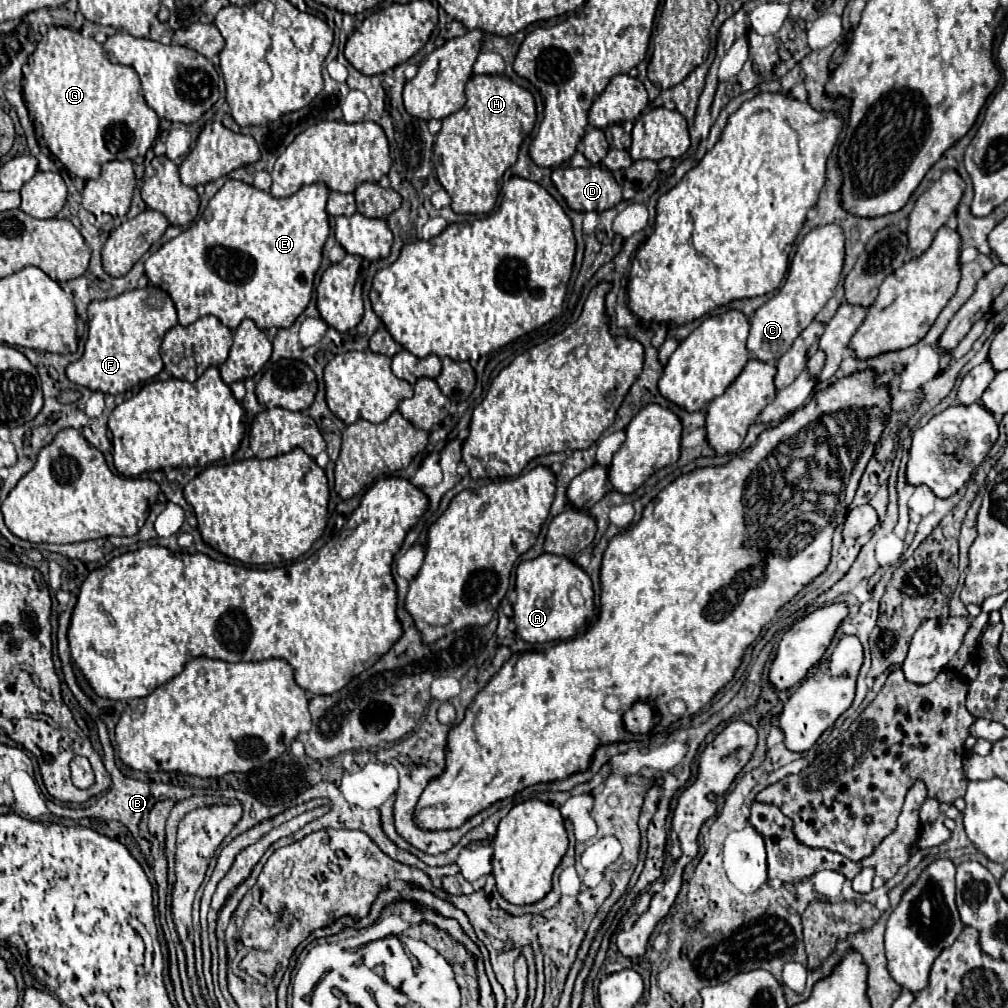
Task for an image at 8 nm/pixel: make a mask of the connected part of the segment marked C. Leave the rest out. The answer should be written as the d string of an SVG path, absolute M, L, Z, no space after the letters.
M835 224L813 228L797 244L797 252L791 260L783 288L767 304L757 308L757 312L751 318L751 330L747 338L747 350L751 352L751 358L773 364L791 348L793 340L813 322L815 314L833 296L843 270L843 256L845 236L843 230Z

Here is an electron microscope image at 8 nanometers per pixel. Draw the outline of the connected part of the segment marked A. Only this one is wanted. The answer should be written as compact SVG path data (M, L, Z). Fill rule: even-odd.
M541 554L535 560L525 560L517 566L517 584L515 584L517 600L513 604L513 622L517 626L517 634L529 644L543 644L553 640L569 640L577 634L577 630L593 618L593 584L585 570L581 570L573 560L565 556ZM577 588L585 604L573 606L567 598L567 592Z

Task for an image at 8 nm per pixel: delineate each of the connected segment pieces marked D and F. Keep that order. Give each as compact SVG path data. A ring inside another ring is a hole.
M561 166L551 176L555 188L565 198L567 206L577 212L605 212L615 208L623 196L613 174L601 166L571 168Z
M147 284L145 288L137 288L131 292L123 292L117 298L111 300L95 300L89 304L89 332L85 342L85 352L81 360L67 366L67 378L79 386L85 386L89 390L99 390L103 394L125 394L137 384L149 382L163 370L163 362L159 356L159 346L169 328L177 324L177 312L173 306L173 300L167 292L163 292L157 286Z

